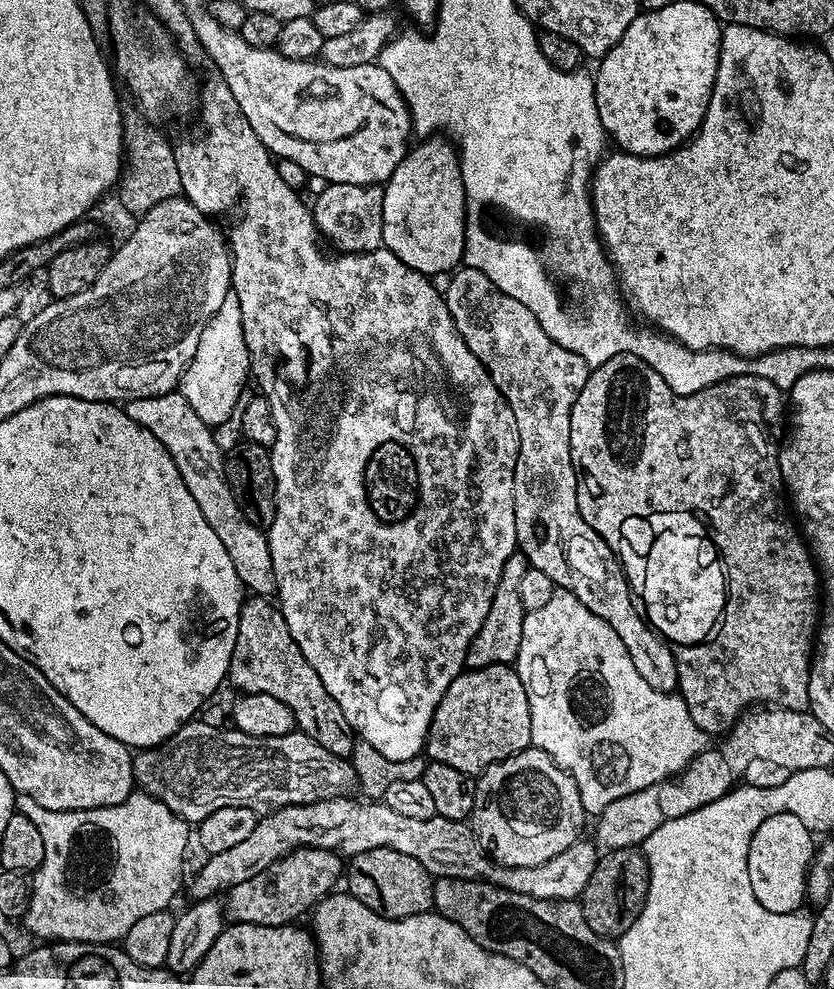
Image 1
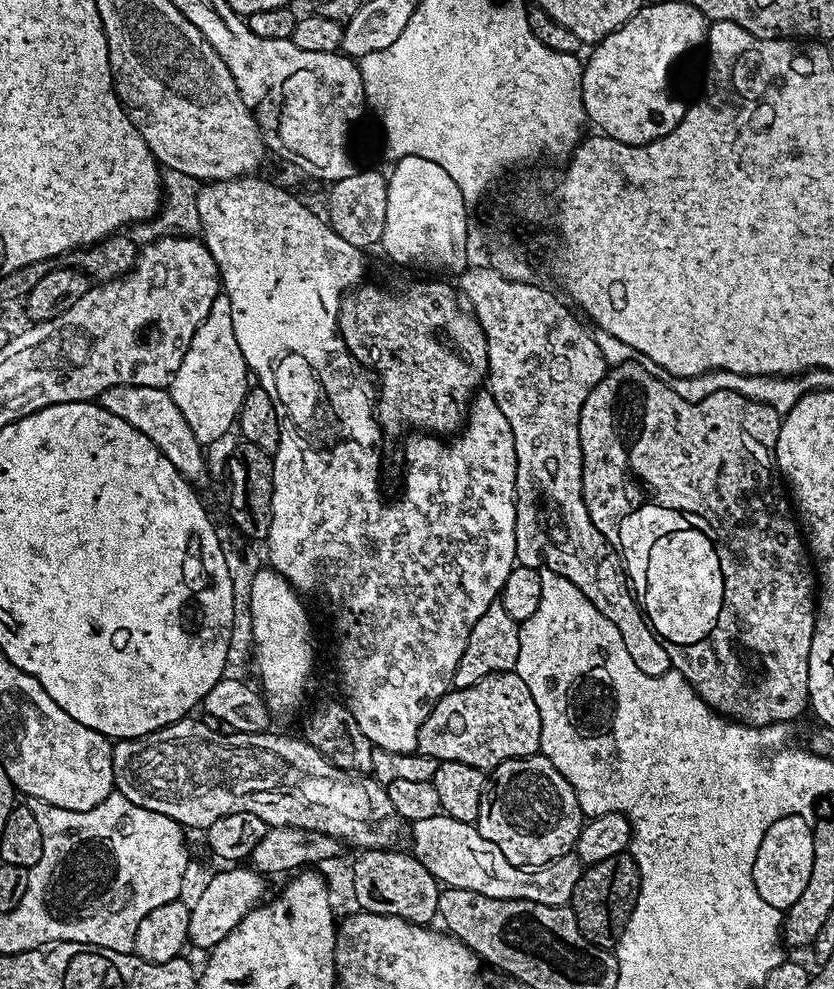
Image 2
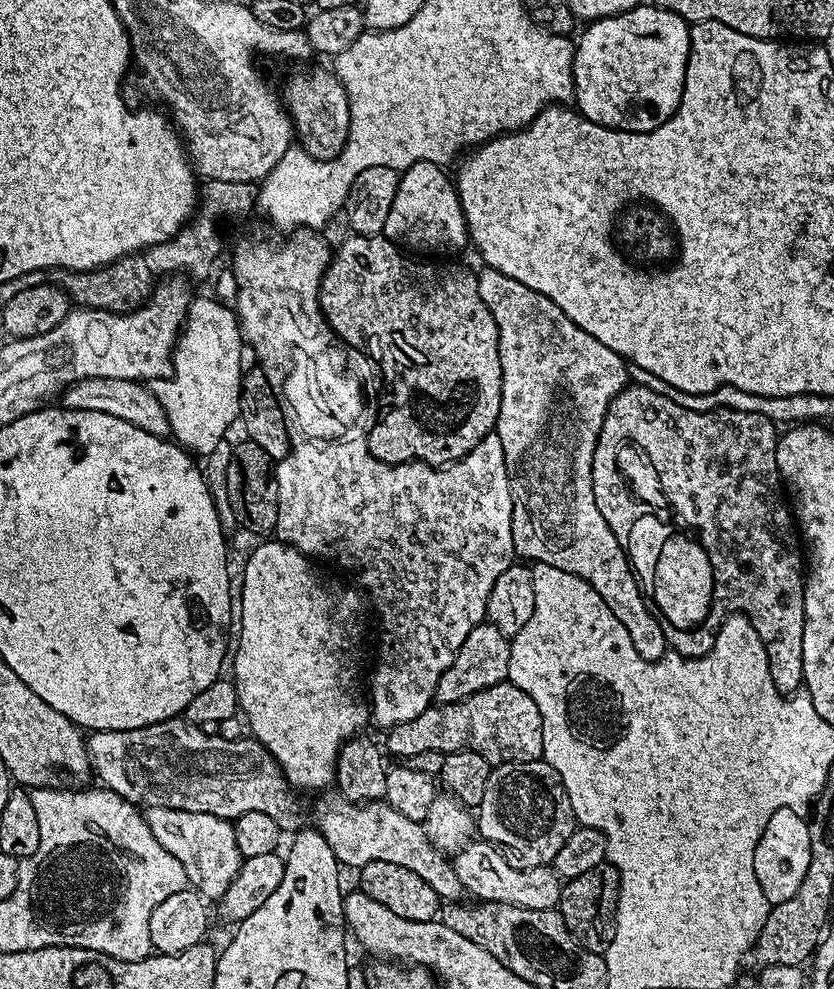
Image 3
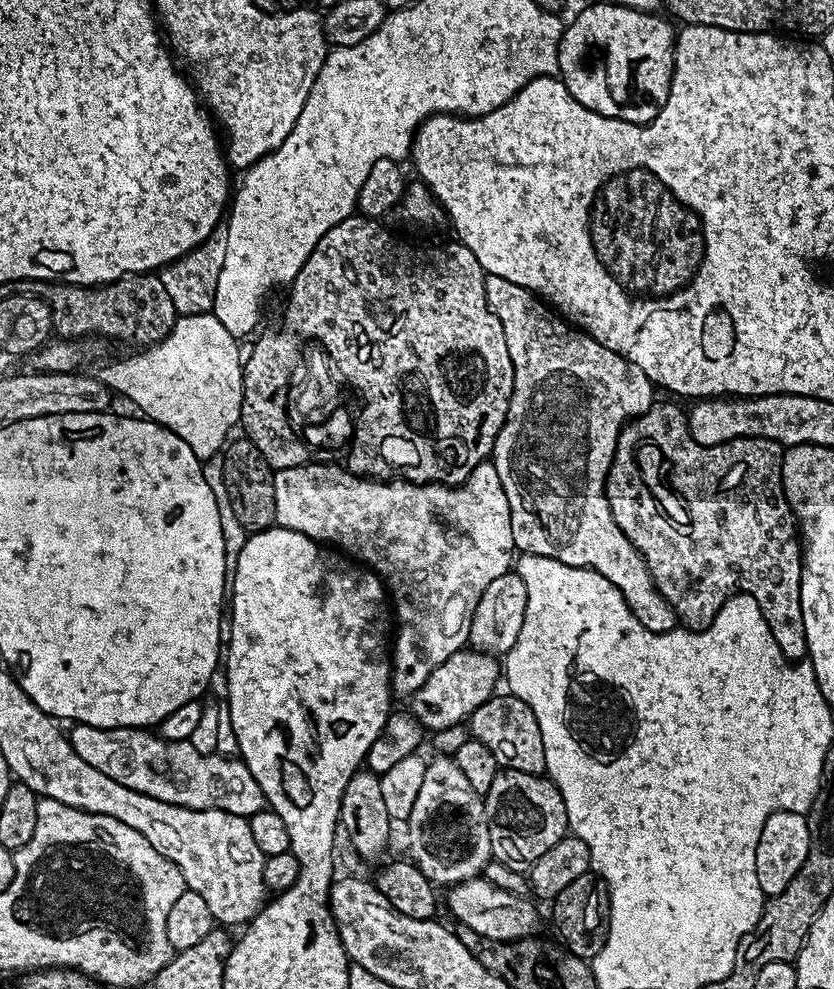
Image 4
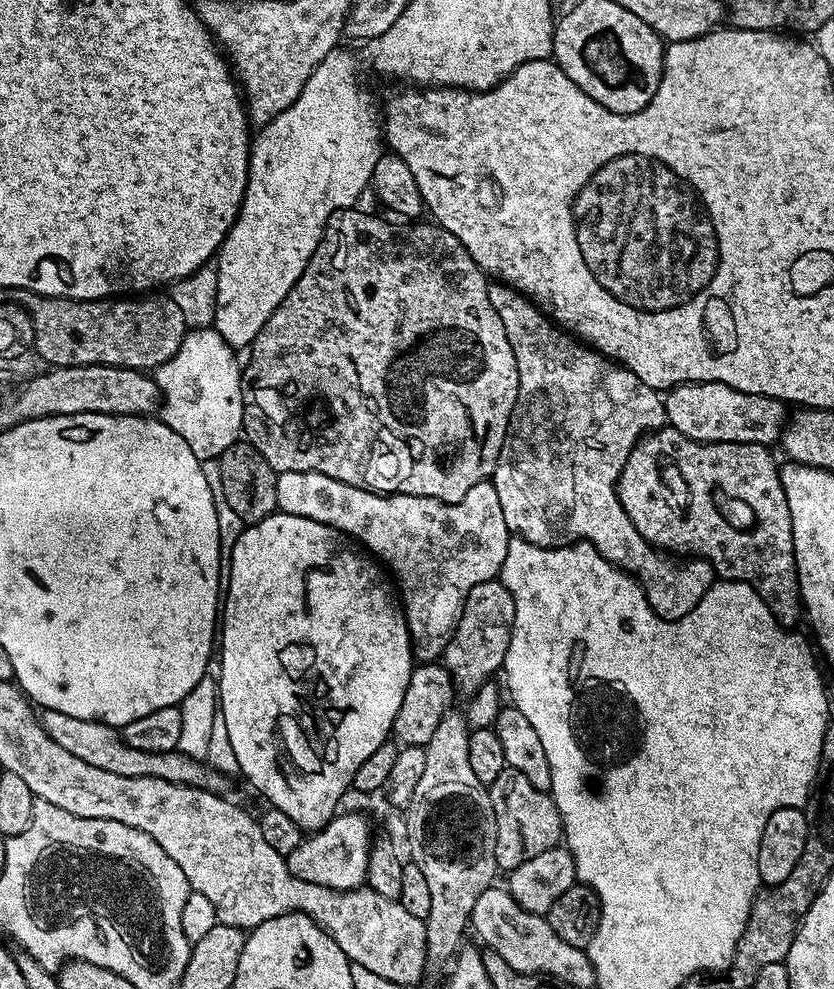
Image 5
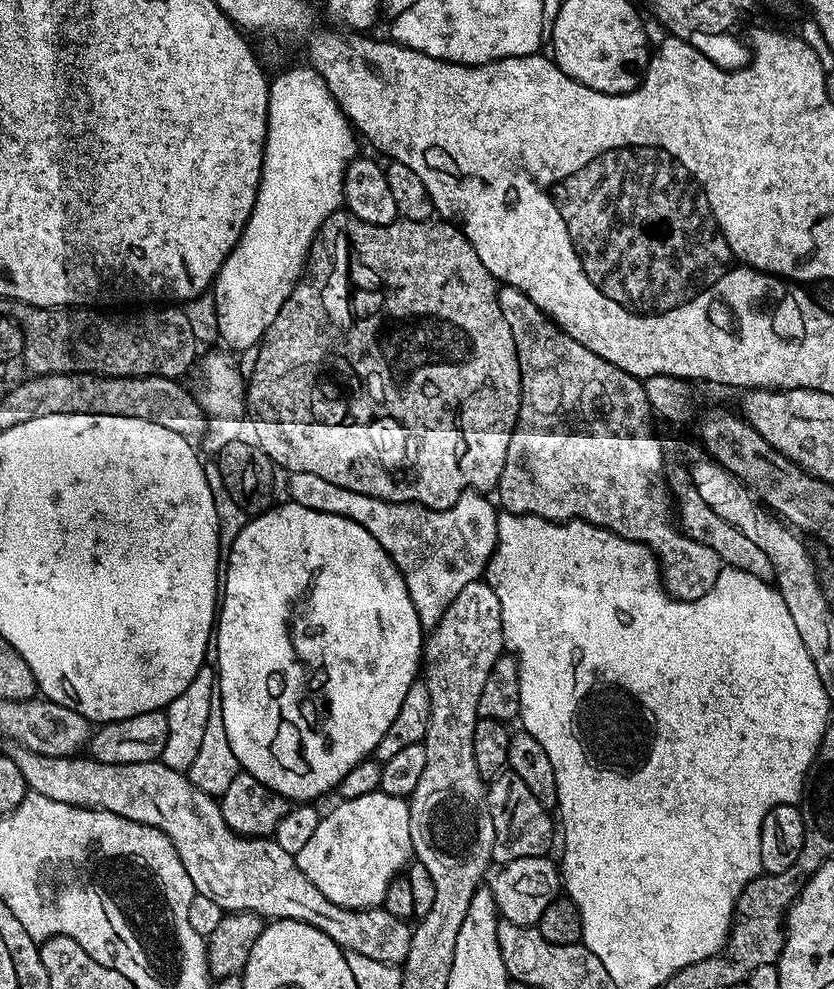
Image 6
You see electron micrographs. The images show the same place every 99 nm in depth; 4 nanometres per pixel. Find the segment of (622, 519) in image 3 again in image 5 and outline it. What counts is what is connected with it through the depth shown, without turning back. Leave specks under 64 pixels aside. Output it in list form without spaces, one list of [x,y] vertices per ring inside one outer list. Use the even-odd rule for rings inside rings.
[[[657,430],[645,435],[636,443],[632,456],[626,460],[626,466],[620,472],[616,492],[619,501],[626,510],[630,522],[646,538],[649,544],[657,550],[667,550],[684,558],[699,558],[709,560],[721,581],[740,580],[750,584],[762,599],[767,602],[776,619],[783,628],[792,630],[797,627],[796,619],[802,616],[802,601],[796,582],[796,559],[794,558],[794,534],[790,522],[790,506],[786,502],[786,494],[782,490],[778,460],[771,456],[769,449],[754,444],[709,443],[701,446],[692,440],[677,439],[669,434],[664,440],[665,433]],[[644,472],[652,476],[660,472],[661,480],[668,484],[670,492],[666,505],[658,500],[655,504],[648,502],[642,505],[642,478]],[[720,487],[725,497],[738,496],[746,506],[752,508],[756,523],[751,530],[735,528],[726,522],[720,513],[717,497],[712,497],[712,491]]]

